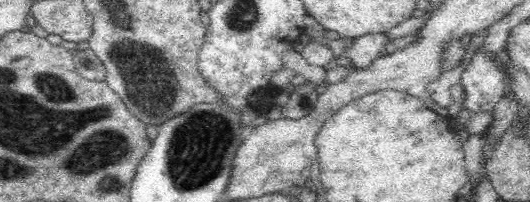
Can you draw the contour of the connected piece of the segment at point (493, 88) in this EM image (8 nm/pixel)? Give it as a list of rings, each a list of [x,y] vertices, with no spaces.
[[[474,55],[460,76],[462,100],[456,105],[462,112],[482,114],[494,108],[504,90],[503,73],[486,55]]]

